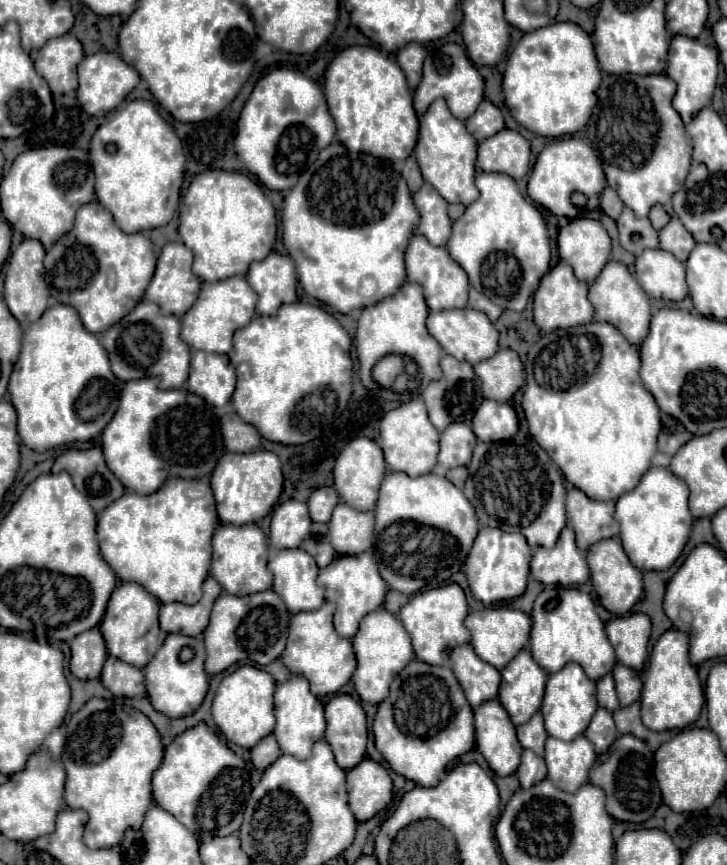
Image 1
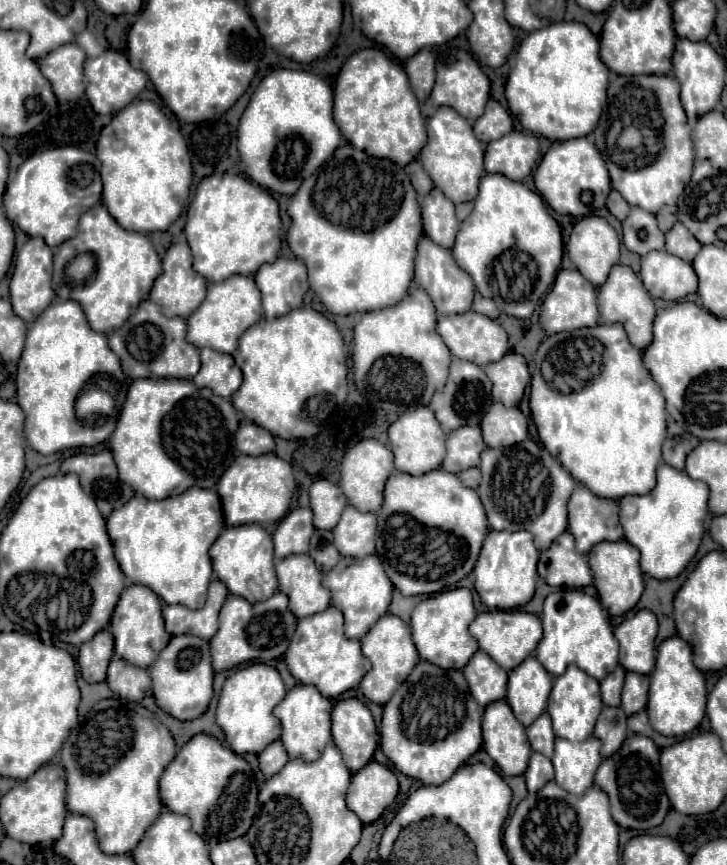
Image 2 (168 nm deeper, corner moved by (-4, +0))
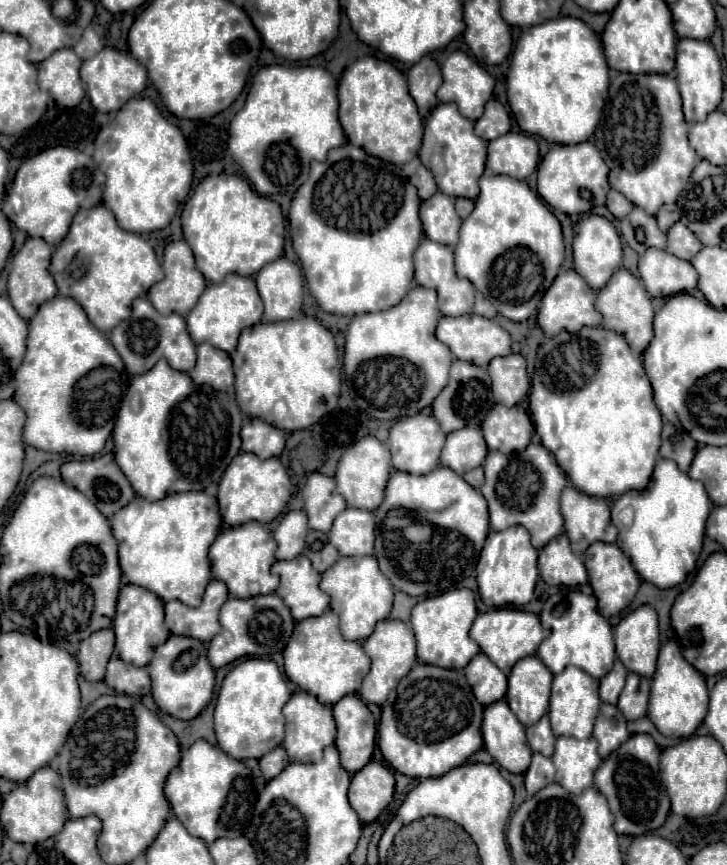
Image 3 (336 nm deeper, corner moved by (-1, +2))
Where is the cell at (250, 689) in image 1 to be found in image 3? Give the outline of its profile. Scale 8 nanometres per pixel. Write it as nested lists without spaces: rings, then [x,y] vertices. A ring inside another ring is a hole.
[[[247,658],[239,662],[225,676],[215,704],[215,734],[223,752],[235,760],[245,760],[261,758],[281,746],[285,732],[281,708],[289,698],[291,688],[273,660]]]

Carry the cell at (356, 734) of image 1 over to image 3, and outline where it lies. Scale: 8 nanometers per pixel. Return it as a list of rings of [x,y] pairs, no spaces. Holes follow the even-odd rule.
[[[357,694],[343,696],[333,706],[333,716],[337,722],[335,746],[341,754],[341,764],[347,772],[355,774],[373,756],[377,736],[375,718]]]

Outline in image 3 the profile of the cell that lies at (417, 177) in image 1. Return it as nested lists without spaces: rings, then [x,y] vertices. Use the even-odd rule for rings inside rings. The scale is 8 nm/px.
[[[419,166],[417,174],[411,176],[411,184],[419,190],[419,198],[421,200],[427,200],[437,192],[437,184],[435,184],[431,172],[425,166]]]

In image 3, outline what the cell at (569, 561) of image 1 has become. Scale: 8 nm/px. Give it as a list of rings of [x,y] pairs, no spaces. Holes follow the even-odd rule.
[[[565,534],[551,540],[539,552],[539,574],[551,586],[579,586],[587,584],[587,570],[583,560],[573,554]]]

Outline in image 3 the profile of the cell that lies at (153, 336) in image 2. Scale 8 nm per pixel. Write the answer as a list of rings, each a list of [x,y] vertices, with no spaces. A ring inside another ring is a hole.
[[[139,298],[133,304],[131,318],[123,320],[115,330],[111,332],[111,344],[123,356],[123,364],[129,374],[143,374],[151,370],[161,358],[165,358],[171,368],[189,372],[195,366],[195,344],[185,328],[185,318],[179,314],[163,316],[151,308],[151,302],[147,298]]]

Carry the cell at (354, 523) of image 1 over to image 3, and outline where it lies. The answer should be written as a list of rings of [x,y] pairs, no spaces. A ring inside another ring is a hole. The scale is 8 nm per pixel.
[[[343,510],[329,532],[331,544],[341,556],[371,556],[375,540],[373,514],[367,510]]]

